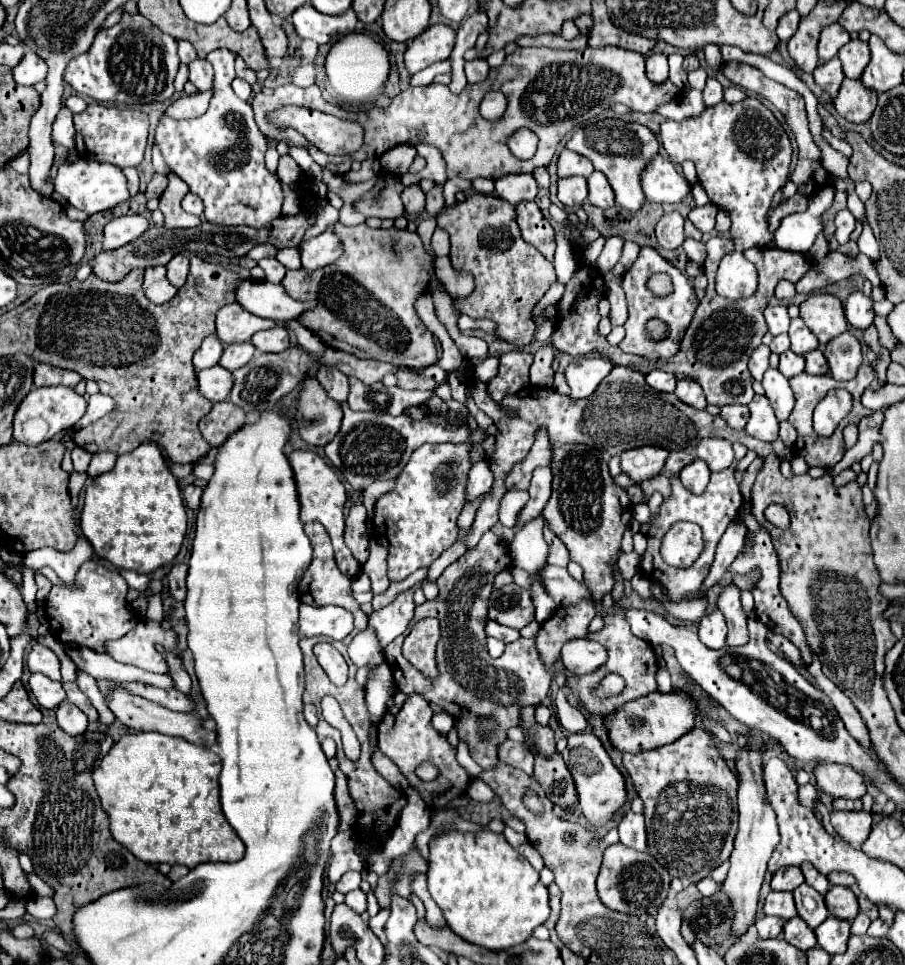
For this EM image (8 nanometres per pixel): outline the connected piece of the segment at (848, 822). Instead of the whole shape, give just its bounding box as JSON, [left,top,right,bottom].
[830,811,872,847]

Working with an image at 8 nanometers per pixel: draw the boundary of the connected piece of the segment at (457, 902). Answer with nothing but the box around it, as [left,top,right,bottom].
[428,831,550,949]

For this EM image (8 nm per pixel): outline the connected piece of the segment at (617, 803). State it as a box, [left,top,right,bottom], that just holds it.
[562,731,628,829]

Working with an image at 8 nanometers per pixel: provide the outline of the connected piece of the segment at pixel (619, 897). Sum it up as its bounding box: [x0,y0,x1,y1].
[596,843,672,917]

